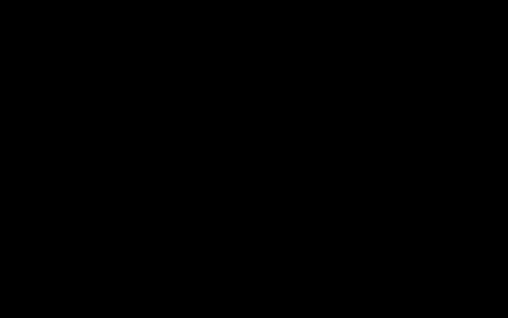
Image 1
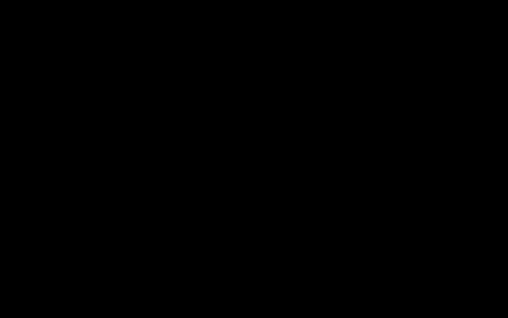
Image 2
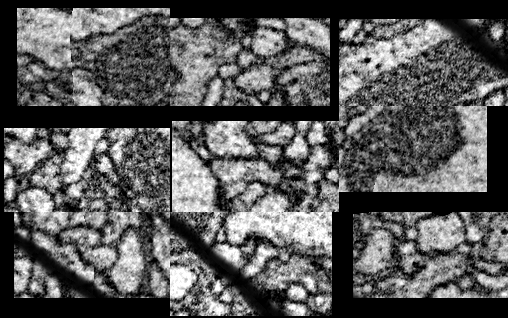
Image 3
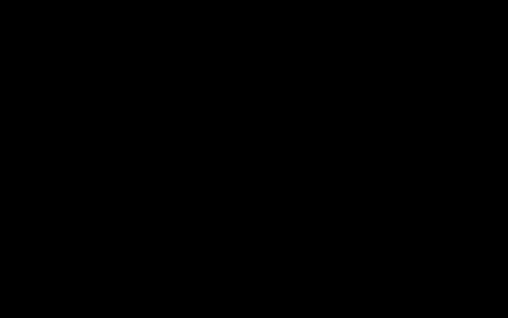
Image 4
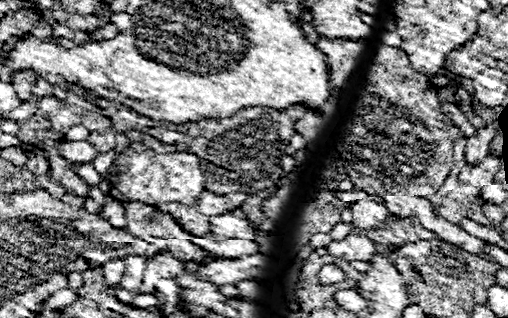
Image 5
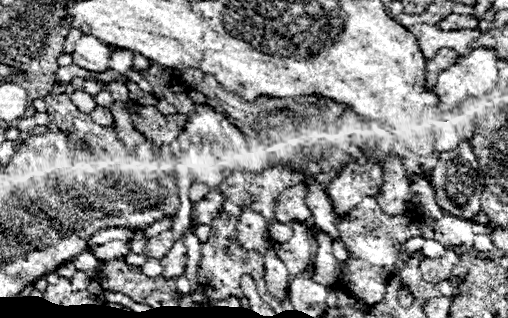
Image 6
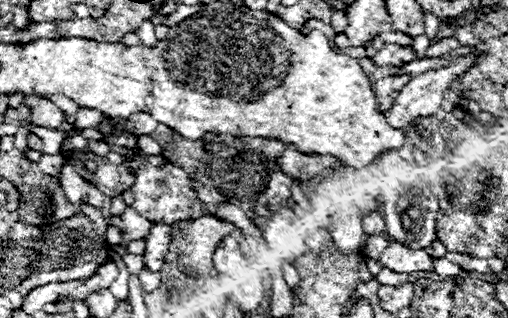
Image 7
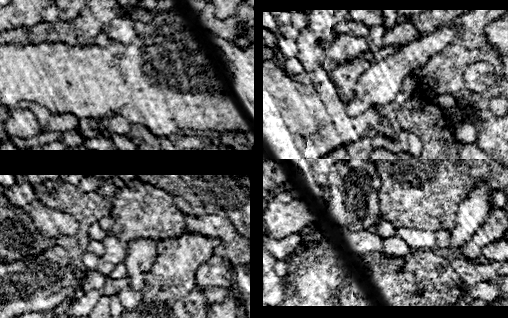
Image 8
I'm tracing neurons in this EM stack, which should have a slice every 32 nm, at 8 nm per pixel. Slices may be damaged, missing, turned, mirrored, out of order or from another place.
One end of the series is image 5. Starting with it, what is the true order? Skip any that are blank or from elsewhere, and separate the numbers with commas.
5, 3, 6, 7, 8

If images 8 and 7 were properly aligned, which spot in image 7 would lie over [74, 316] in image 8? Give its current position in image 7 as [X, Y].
[94, 289]

